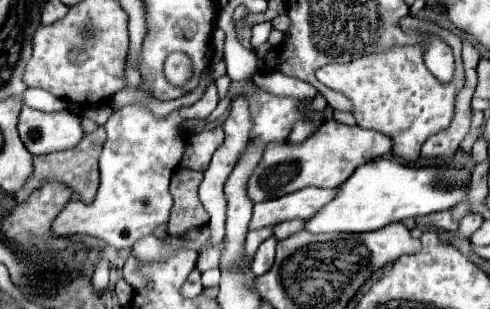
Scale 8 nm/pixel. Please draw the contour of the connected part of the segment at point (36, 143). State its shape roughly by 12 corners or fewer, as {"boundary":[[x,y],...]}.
{"boundary":[[27,105],[17,131],[33,155],[71,149],[83,137],[77,115]]}

